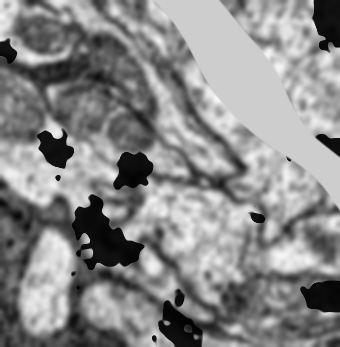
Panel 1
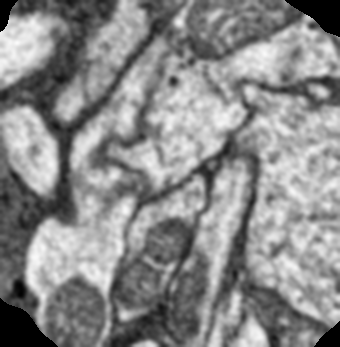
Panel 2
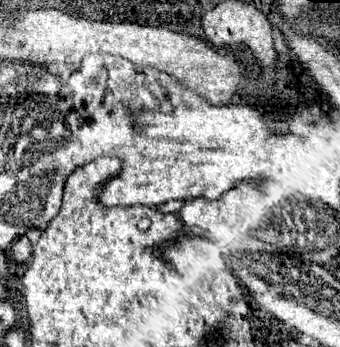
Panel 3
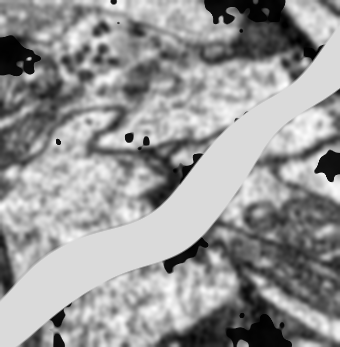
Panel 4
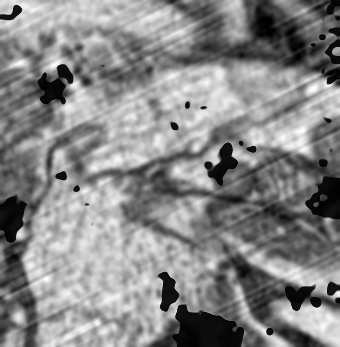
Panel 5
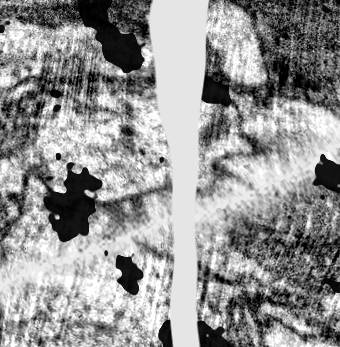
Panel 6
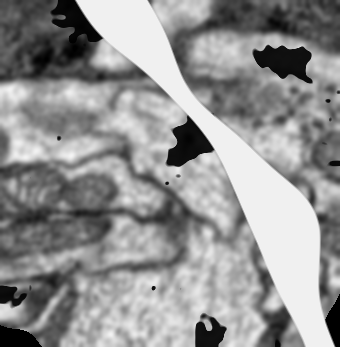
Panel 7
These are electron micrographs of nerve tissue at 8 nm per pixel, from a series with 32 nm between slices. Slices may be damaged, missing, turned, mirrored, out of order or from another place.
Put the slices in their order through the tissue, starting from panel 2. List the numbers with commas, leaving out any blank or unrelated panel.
2, 1, 6, 7, 5, 3, 4

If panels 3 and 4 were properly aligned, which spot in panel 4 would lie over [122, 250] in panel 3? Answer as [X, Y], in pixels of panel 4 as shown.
[103, 190]

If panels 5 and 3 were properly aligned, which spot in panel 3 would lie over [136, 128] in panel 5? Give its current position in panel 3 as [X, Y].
[154, 166]

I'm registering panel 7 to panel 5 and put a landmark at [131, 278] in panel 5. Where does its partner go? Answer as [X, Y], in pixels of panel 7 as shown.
[145, 325]

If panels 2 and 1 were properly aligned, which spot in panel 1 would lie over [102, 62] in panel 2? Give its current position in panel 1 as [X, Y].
[150, 327]

